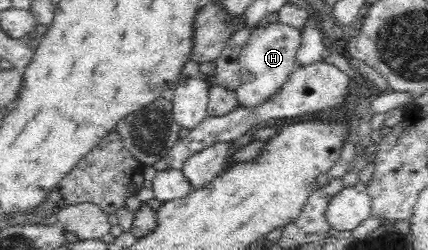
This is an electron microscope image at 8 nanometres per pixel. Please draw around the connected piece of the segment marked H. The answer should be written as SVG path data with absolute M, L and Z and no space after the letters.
M279 20L254 29L239 56L241 86L236 90L239 106L257 106L280 89L294 69L295 57L301 42L300 30Z

